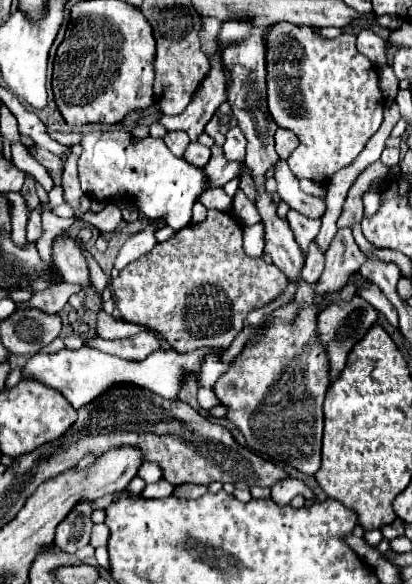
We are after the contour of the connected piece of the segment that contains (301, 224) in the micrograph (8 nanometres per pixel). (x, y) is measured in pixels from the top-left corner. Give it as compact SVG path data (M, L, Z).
M289 210L287 214L287 222L295 234L295 240L299 244L299 248L303 250L303 254L307 254L307 248L309 244L315 240L315 236L319 234L319 228L321 228L321 222L319 220L311 220L311 218L305 218L303 214L297 214L295 210Z

